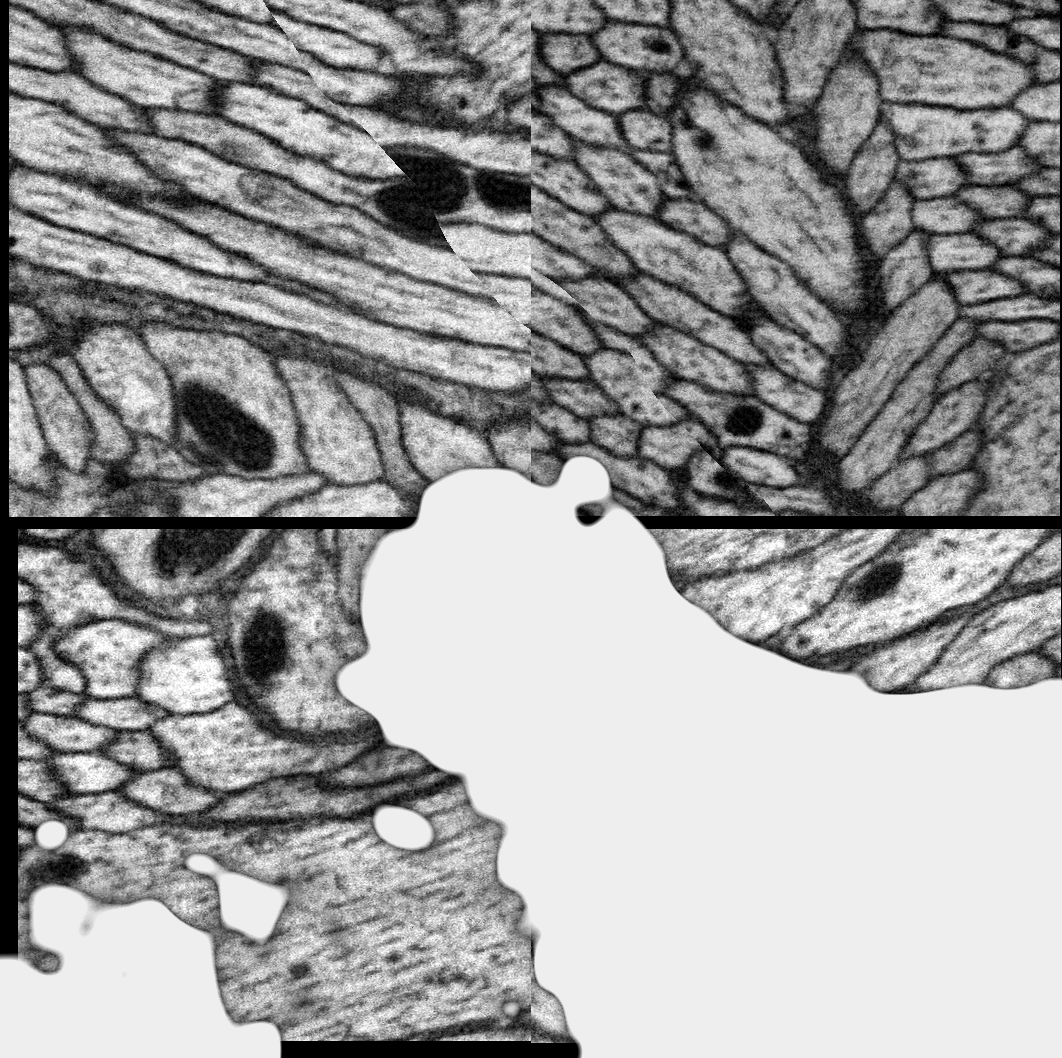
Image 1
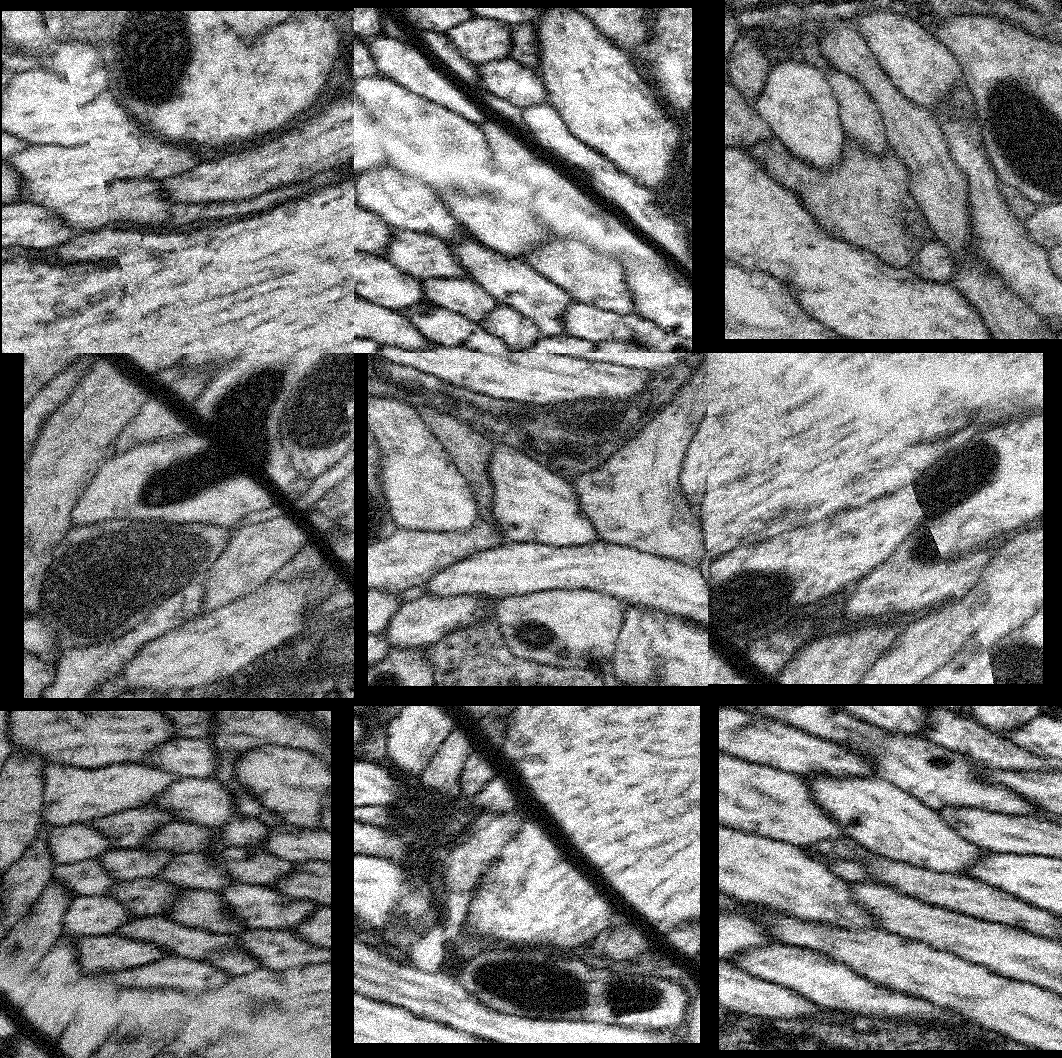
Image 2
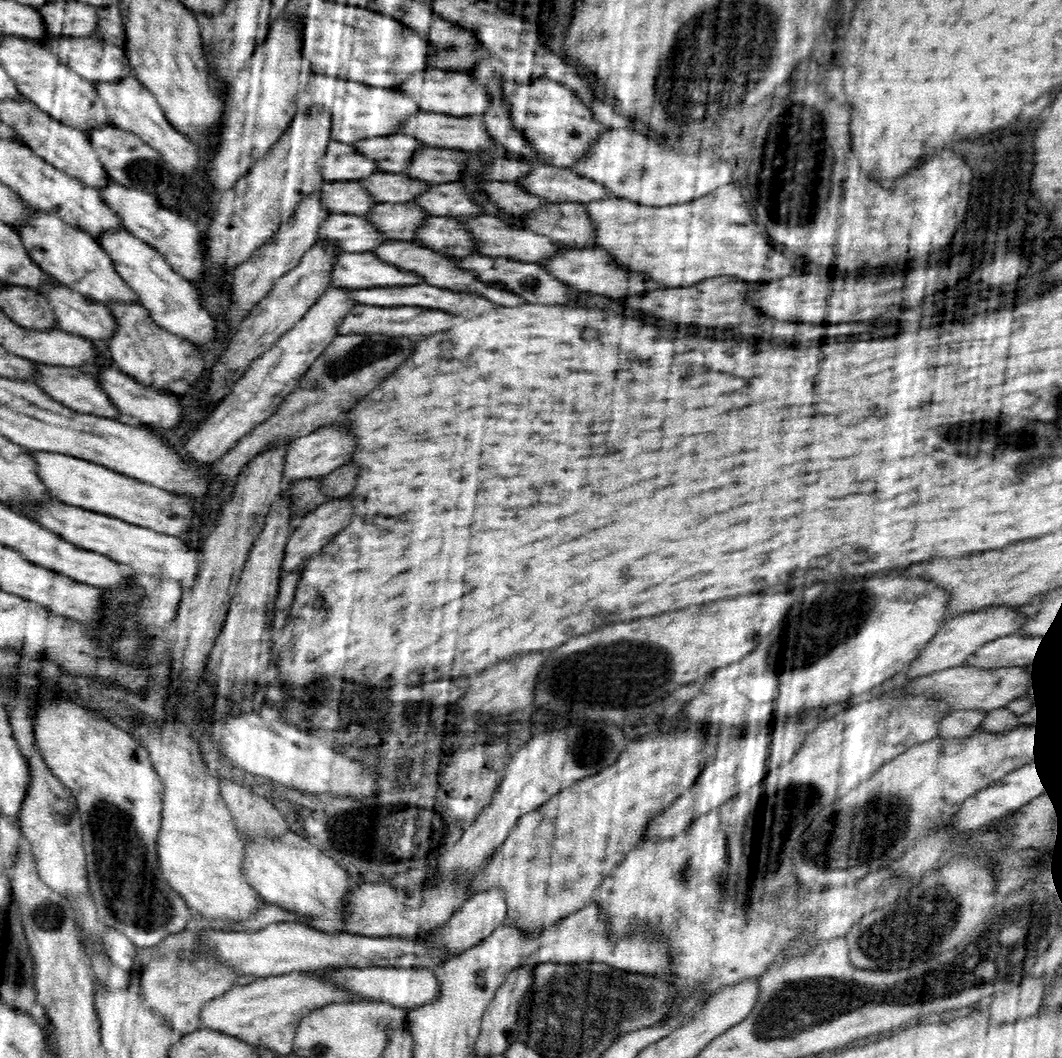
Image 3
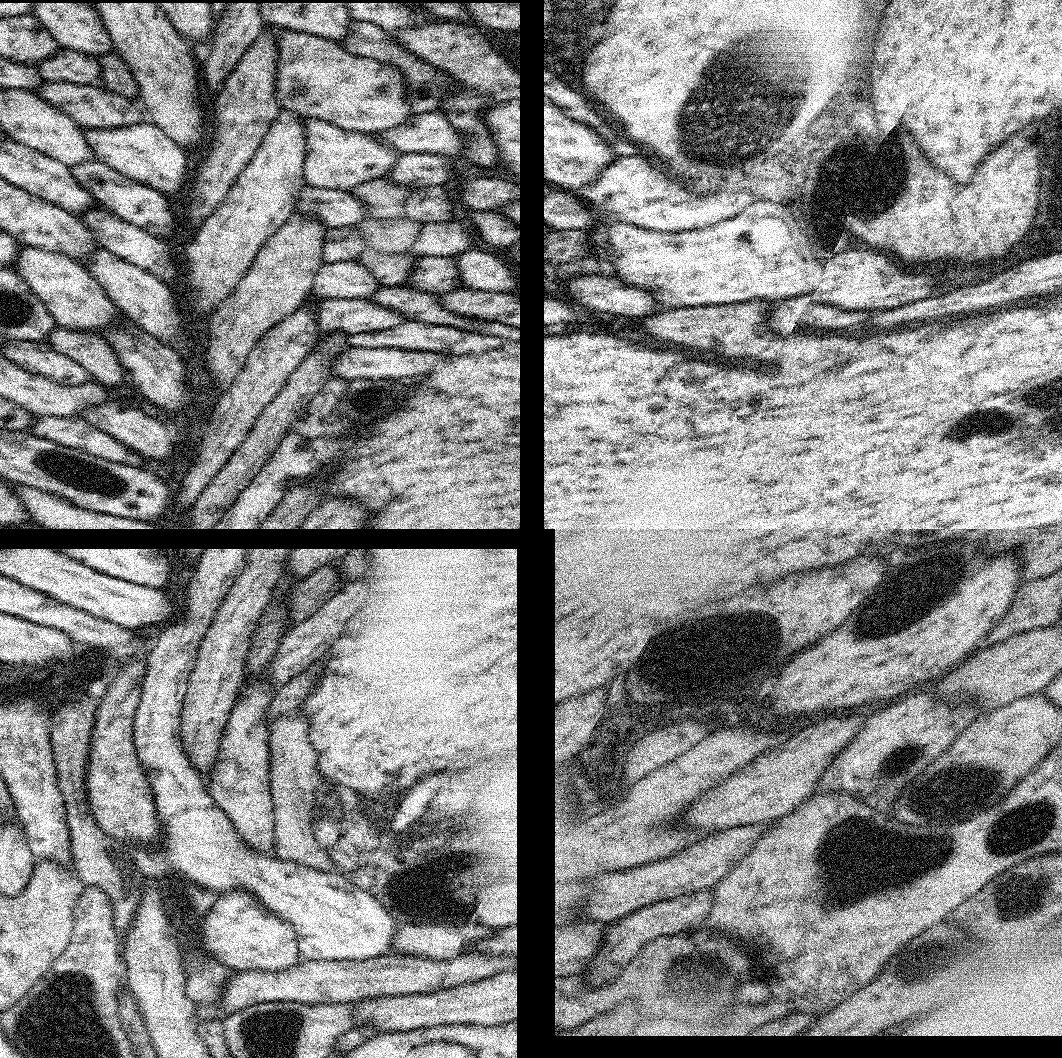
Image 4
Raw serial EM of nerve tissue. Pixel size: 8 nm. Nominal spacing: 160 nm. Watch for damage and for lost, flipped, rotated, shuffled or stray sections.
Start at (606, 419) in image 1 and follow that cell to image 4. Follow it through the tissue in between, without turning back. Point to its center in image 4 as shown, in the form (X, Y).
(36, 357)

